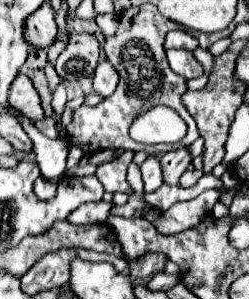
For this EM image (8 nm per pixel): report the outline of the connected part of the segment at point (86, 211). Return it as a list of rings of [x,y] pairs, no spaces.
[[[87,202],[83,206],[79,206],[67,220],[73,224],[93,224],[93,222],[107,222],[111,206],[107,206],[107,202]]]

